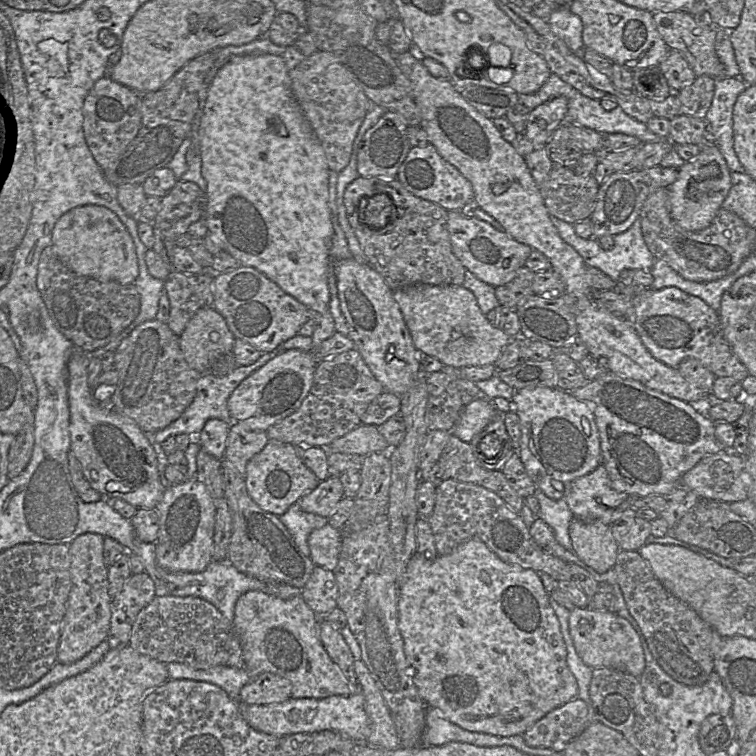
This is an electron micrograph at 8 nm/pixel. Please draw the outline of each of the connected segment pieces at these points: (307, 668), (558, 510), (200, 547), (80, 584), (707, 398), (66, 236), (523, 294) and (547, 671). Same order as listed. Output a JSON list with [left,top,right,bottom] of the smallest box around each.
[[233,590,352,698],[534,489,575,551],[155,478,216,572],[57,533,111,663],[576,305,720,415],[51,206,139,284],[495,266,534,311],[398,538,578,737]]

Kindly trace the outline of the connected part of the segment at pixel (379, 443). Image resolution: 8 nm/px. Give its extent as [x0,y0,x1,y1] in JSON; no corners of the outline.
[326,424,391,456]

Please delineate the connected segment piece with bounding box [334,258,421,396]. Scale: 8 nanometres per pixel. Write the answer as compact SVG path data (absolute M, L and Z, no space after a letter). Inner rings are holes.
M354 258L335 261L334 272L340 309L349 326L348 337L355 343L355 349L359 351L374 377L384 386L385 391L402 396L408 391L413 380L419 376L421 364L417 359L417 349L410 331L393 297L393 290L371 265L359 263Z

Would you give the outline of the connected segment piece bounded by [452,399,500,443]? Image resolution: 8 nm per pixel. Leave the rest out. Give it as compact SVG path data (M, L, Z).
M475 399L464 406L460 418L452 433L460 440L469 443L500 413L494 403L483 399Z

